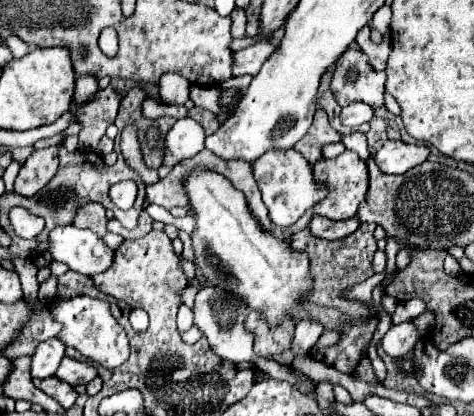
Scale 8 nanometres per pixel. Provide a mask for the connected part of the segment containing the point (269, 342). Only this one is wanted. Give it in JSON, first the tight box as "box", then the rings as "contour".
{"box":[244,312,294,358],"contour":[[[250,312],[244,328],[254,334],[254,352],[260,358],[272,358],[290,350],[294,336],[294,320],[284,320],[278,328],[266,328],[266,322],[258,312]]]}

